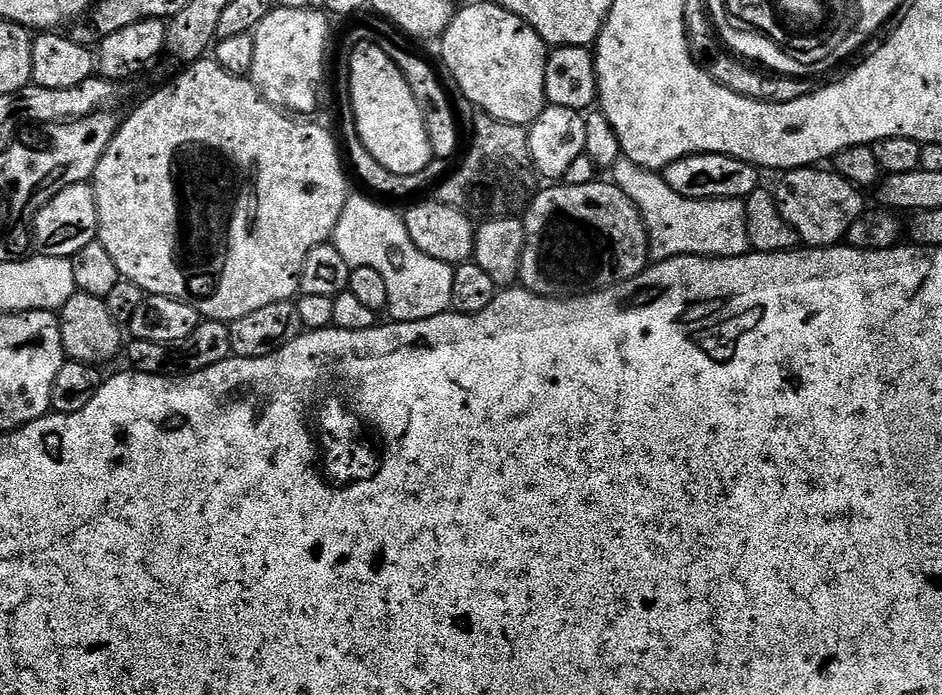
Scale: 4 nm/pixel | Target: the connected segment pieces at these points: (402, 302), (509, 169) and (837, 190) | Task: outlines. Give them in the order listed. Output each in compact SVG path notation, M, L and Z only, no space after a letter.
M353 195L344 207L342 223L336 227L334 243L352 269L370 266L370 270L382 274L388 295L386 312L395 323L422 322L445 315L451 309L456 268L430 258L430 254L422 254L414 246L401 213L391 212L364 196Z
M480 118L476 124L476 137L466 152L467 148L460 169L457 172L455 169L435 189L435 199L472 214L485 212L483 215L488 218L512 218L523 213L538 188L538 173L532 167L532 155L528 149L528 128Z
M820 166L811 168L795 168L793 172L783 173L779 177L780 180L774 187L774 195L776 205L782 214L782 218L786 218L786 222L800 236L801 241L810 248L831 248L839 245L840 240L852 227L856 224L856 219L860 215L863 217L864 200L860 197L861 189L848 179L847 175L841 174L839 171L823 172L825 169Z

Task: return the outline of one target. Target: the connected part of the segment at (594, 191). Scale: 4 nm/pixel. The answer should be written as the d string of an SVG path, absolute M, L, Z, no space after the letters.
M560 182L555 186L544 186L548 188L541 187L535 196L540 200L552 200L556 208L564 208L564 211L571 212L577 219L584 219L604 231L605 235L612 236L612 243L616 244L616 256L620 256L620 264L628 264L628 268L632 268L632 260L636 260L636 264L641 264L645 269L650 264L648 227L635 202L614 182L607 183L570 185Z

